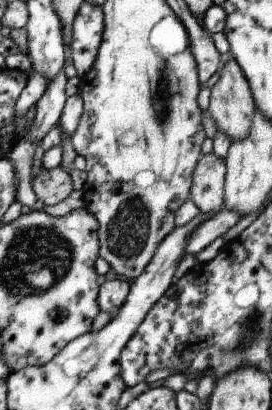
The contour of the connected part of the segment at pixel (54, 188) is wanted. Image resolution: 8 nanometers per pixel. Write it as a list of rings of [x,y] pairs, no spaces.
[[[59,166],[50,170],[39,170],[32,176],[31,190],[44,206],[53,206],[65,200],[72,191],[72,182],[67,172]]]

